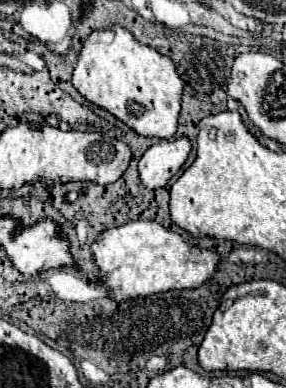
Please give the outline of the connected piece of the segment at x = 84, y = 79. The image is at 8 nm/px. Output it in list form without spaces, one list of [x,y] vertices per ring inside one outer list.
[[[122,26],[90,34],[78,54],[72,84],[88,102],[108,110],[140,136],[172,138],[176,134],[184,82],[176,74],[174,62],[140,44]]]

